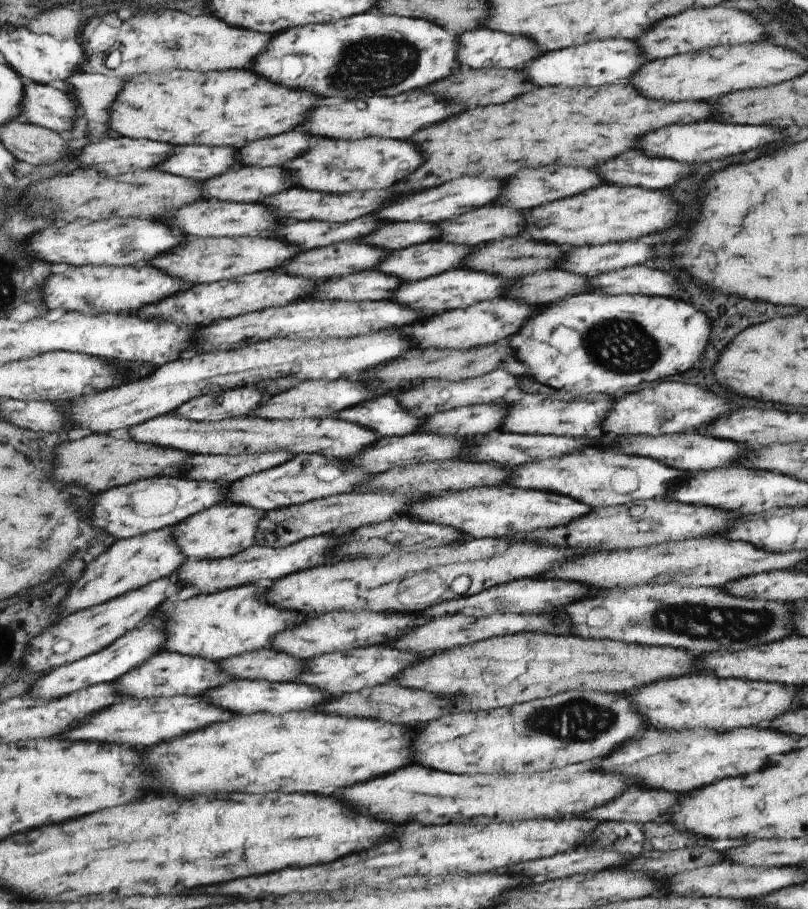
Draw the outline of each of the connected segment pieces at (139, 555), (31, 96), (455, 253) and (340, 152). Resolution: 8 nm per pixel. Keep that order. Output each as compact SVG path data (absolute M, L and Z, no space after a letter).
M173 525L132 536L127 540L119 540L117 544L111 544L91 564L87 564L83 576L77 580L77 584L69 590L69 594L61 602L63 615L81 612L85 608L103 604L108 600L117 598L117 596L123 596L127 592L137 590L137 588L141 588L141 586L145 586L145 584L158 578L173 576L175 570L185 560L185 556L181 554L181 550L175 544Z
M23 84L23 100L19 117L25 123L60 132L69 132L75 122L76 105L67 96L47 84Z
M435 239L392 252L387 251L387 256L374 270L399 281L413 282L439 272L462 268L461 258L469 252L469 247L445 244Z
M310 137L303 154L285 164L287 170L295 170L294 186L305 190L344 195L353 191L381 190L403 180L407 174L423 164L421 152L403 140L363 138L363 140L335 140Z

